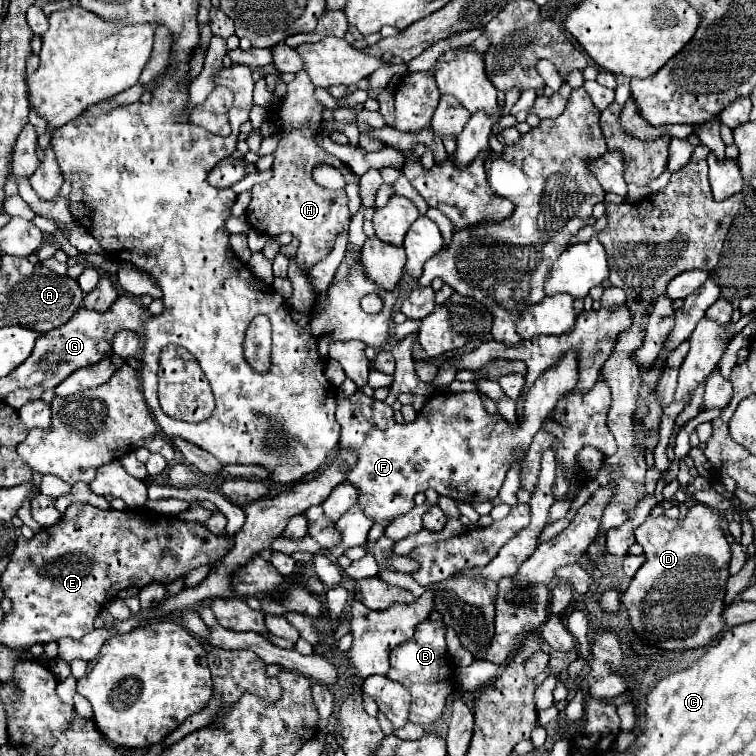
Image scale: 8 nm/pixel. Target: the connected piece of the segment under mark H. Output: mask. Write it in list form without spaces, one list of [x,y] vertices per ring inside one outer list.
[[[299,71],[295,79],[287,85],[287,97],[277,103],[277,127],[283,131],[277,149],[273,151],[273,167],[271,179],[259,183],[251,189],[251,203],[247,207],[249,225],[265,235],[279,235],[289,231],[295,239],[299,239],[299,251],[295,255],[297,267],[309,275],[309,271],[325,259],[333,251],[335,239],[349,227],[351,215],[347,207],[347,195],[343,189],[323,189],[313,181],[313,169],[317,165],[330,165],[343,169],[339,159],[329,155],[317,143],[317,127],[323,119],[323,105],[315,99],[315,85],[305,71]]]

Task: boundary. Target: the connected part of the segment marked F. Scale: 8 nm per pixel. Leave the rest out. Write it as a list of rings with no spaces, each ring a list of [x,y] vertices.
[[[567,353],[555,369],[547,369],[539,381],[535,381],[531,389],[524,394],[523,423],[517,429],[511,429],[509,423],[503,417],[493,417],[485,411],[481,399],[477,393],[451,393],[443,391],[433,395],[425,407],[417,413],[417,419],[413,423],[395,423],[393,409],[377,399],[369,399],[363,393],[355,393],[351,399],[339,399],[337,401],[337,421],[341,425],[341,439],[339,449],[353,451],[357,457],[357,463],[351,467],[351,471],[345,473],[345,483],[351,483],[355,489],[359,489],[359,507],[367,517],[371,517],[373,523],[381,521],[393,521],[395,517],[407,513],[415,507],[413,497],[419,491],[427,491],[433,487],[439,495],[447,495],[455,501],[475,503],[475,501],[491,501],[499,495],[499,489],[503,485],[503,479],[515,461],[515,451],[527,451],[533,441],[533,437],[543,427],[545,417],[551,413],[559,397],[575,387],[577,381],[577,357],[575,353]]]

